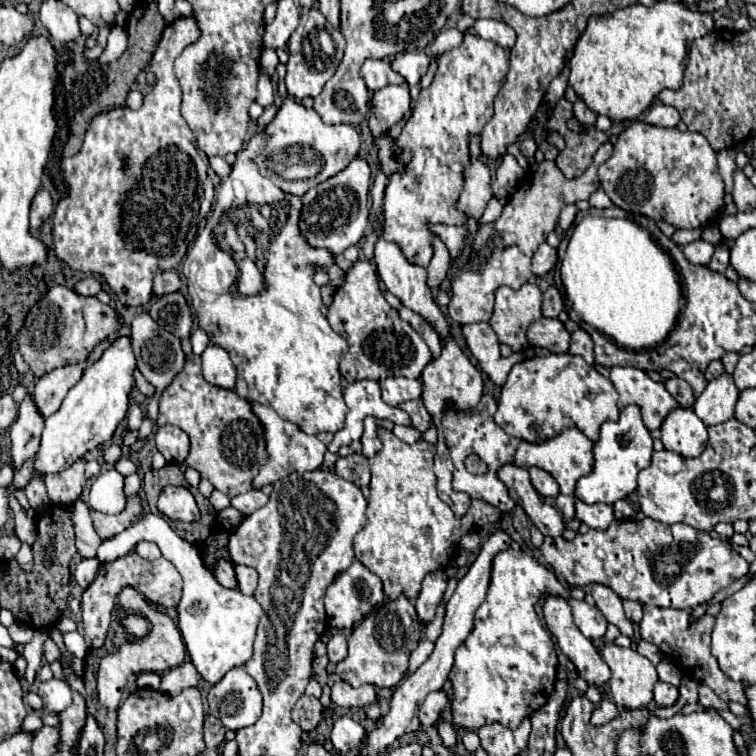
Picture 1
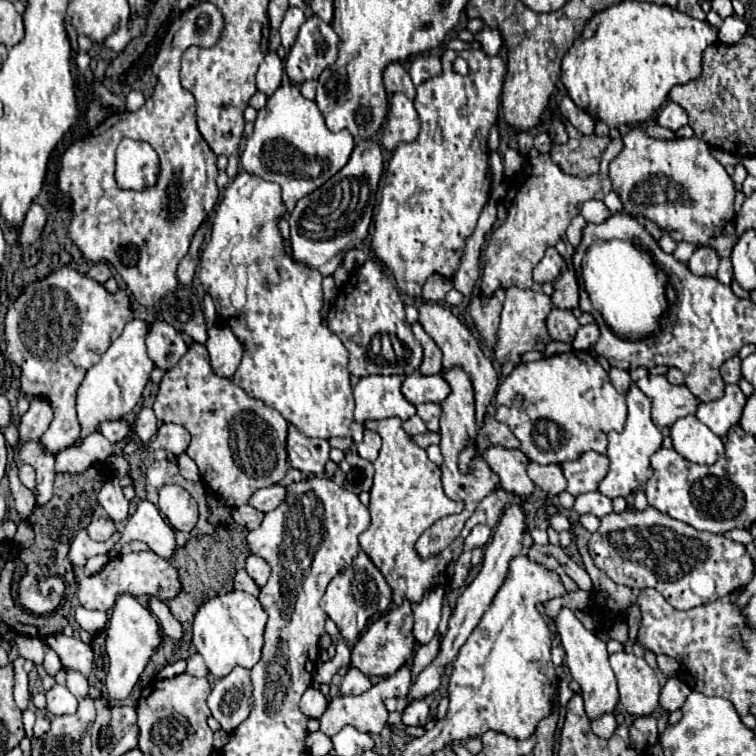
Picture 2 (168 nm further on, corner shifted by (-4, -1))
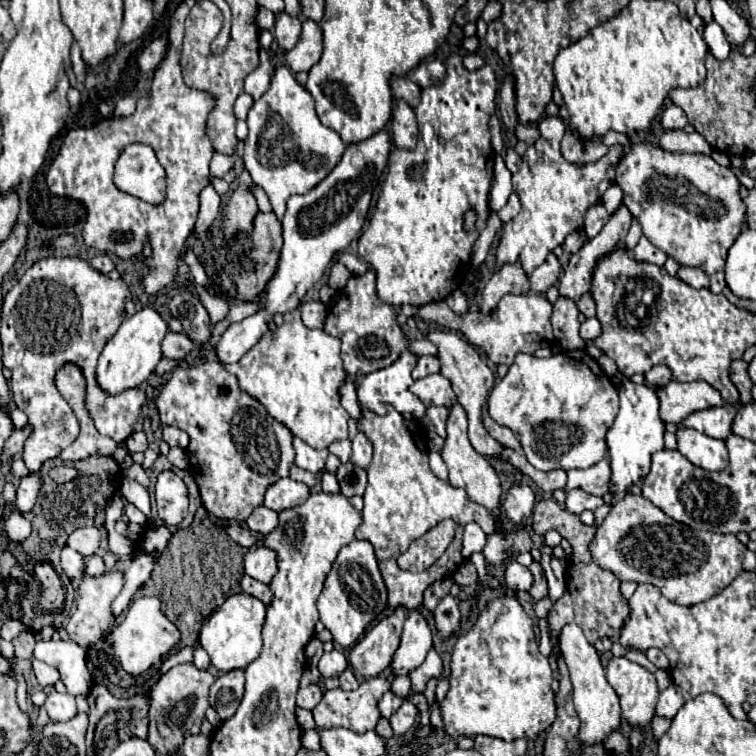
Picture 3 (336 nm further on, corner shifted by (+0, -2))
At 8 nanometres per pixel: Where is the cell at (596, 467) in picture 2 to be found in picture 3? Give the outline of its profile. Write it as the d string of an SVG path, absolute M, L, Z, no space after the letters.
M603 458L601 462L593 464L591 468L585 470L567 470L567 486L565 492L571 492L575 488L581 488L593 496L603 496L609 490L609 476L611 476L611 468L607 466L607 458Z

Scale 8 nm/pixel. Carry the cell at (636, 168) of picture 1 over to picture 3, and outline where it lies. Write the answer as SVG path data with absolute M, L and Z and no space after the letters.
M637 142L631 144L629 152L617 166L617 186L623 190L623 204L641 222L643 234L667 256L675 258L679 264L699 266L709 276L723 270L727 250L737 240L745 218L745 206L739 198L741 184L731 168L719 166L711 156L705 154L667 152L659 146L651 146L649 142Z

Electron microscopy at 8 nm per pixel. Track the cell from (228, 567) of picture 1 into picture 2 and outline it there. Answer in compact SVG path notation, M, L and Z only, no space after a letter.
M237 571L233 585L235 585L235 589L245 591L245 593L251 593L251 595L255 595L255 597L257 597L259 591L261 591L261 589L255 585L255 581L247 575L247 571Z

